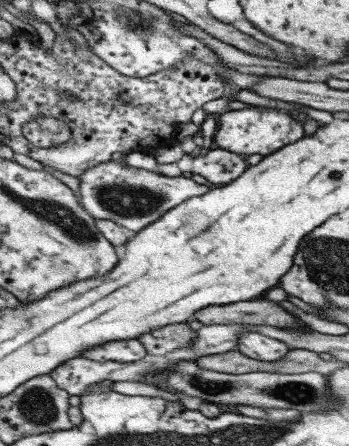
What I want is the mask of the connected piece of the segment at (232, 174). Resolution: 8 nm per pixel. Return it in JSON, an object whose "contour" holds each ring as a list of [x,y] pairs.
{"contour":[[[218,147],[210,149],[203,156],[195,153],[189,172],[203,176],[213,186],[220,186],[239,178],[248,167],[249,164],[244,156]]]}

